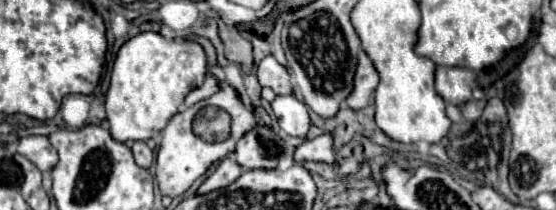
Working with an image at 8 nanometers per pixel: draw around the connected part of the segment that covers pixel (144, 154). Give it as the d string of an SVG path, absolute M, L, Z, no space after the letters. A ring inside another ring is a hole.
M135 141L131 145L131 151L133 151L135 161L137 161L139 167L143 167L143 169L149 169L151 167L151 163L153 163L153 151L143 141Z

